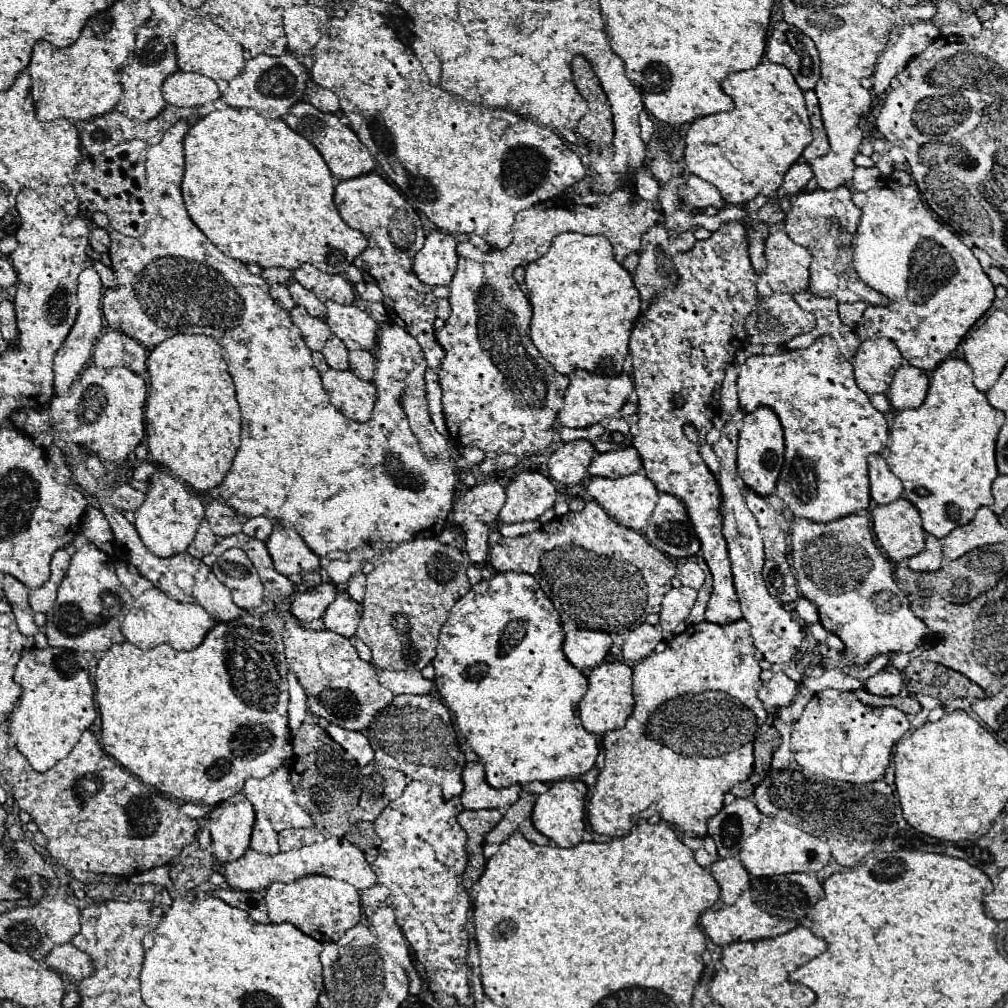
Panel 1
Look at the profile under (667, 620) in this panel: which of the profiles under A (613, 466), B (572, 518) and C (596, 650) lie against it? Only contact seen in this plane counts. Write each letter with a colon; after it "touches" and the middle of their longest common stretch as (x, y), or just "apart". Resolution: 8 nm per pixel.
A: apart
B: touches (662, 598)
C: apart

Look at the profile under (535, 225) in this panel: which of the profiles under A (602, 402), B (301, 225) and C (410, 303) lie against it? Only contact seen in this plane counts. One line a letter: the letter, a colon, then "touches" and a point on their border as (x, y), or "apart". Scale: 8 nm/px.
A: touches (562, 398)
B: apart
C: touches (439, 383)

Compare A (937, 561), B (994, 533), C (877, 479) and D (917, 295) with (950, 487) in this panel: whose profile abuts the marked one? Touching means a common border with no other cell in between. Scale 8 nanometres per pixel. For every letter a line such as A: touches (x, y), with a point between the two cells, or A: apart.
A: touches (932, 536)
B: touches (966, 523)
C: touches (894, 475)
D: touches (940, 362)

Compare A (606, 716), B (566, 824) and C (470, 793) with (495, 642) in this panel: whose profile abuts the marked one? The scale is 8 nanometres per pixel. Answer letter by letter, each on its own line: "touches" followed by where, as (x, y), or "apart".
A: touches (577, 708)
B: touches (562, 778)
C: touches (488, 784)

